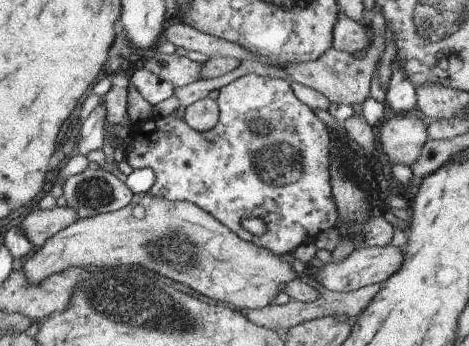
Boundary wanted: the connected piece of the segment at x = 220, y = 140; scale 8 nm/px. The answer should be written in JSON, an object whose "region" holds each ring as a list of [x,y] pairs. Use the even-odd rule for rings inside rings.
{"region":[[[250,73],[221,87],[216,102],[218,103],[220,111],[219,121],[213,129],[206,132],[197,132],[191,129],[191,127],[187,125],[185,119],[183,117],[179,118],[174,112],[166,117],[151,117],[149,120],[140,121],[133,126],[131,133],[132,142],[128,142],[128,146],[131,147],[131,149],[129,149],[129,153],[127,153],[126,161],[134,170],[149,168],[155,171],[155,185],[151,187],[149,192],[155,197],[162,197],[171,201],[191,202],[195,205],[199,205],[201,209],[210,213],[217,221],[220,221],[226,228],[229,228],[233,233],[241,237],[241,239],[264,247],[273,253],[273,255],[277,255],[277,257],[291,253],[291,251],[296,250],[300,245],[313,241],[319,233],[335,228],[338,220],[338,213],[330,184],[330,130],[324,125],[319,117],[315,115],[315,112],[311,108],[305,103],[302,103],[295,96],[293,89],[289,86],[289,82],[281,78],[263,77]],[[259,119],[267,123],[269,133],[265,133],[265,135],[255,133],[255,127],[259,125],[259,123],[257,123]],[[247,217],[261,218],[263,223],[265,223],[265,233],[261,236],[257,236],[246,231],[242,227],[241,221]]]}

